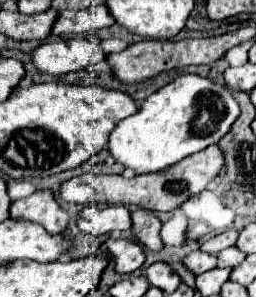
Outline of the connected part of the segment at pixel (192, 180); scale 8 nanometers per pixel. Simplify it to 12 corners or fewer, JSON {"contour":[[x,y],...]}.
{"contour":[[214,144],[162,172],[82,174],[66,202],[174,212],[224,168]]}

